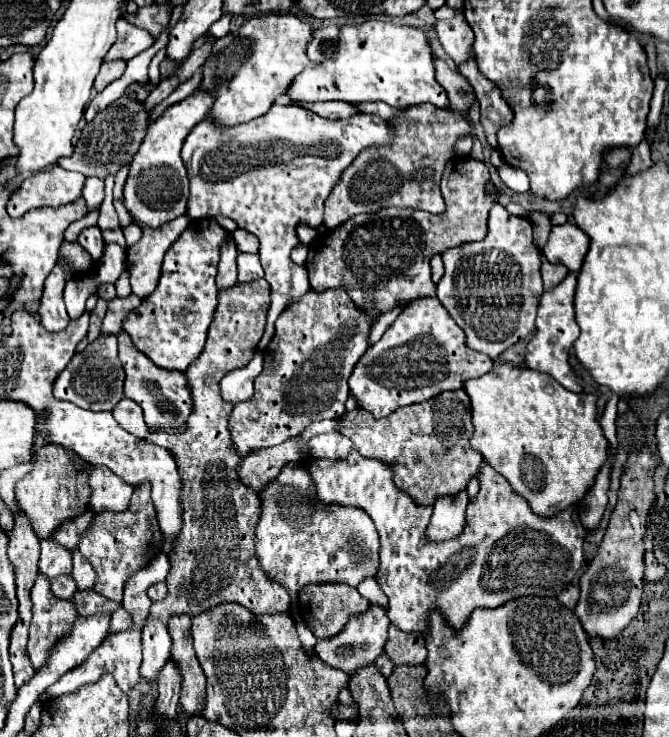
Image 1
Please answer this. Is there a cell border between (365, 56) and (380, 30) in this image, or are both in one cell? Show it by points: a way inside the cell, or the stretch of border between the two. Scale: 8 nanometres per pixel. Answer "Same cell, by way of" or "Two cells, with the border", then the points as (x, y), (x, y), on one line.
Same cell, by way of (370, 43)

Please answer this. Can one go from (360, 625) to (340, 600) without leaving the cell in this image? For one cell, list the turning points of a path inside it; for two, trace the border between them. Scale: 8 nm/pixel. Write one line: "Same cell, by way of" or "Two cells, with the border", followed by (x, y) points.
Two cells, with the border (317, 640), (330, 640), (339, 635), (353, 616), (365, 613), (371, 604)

